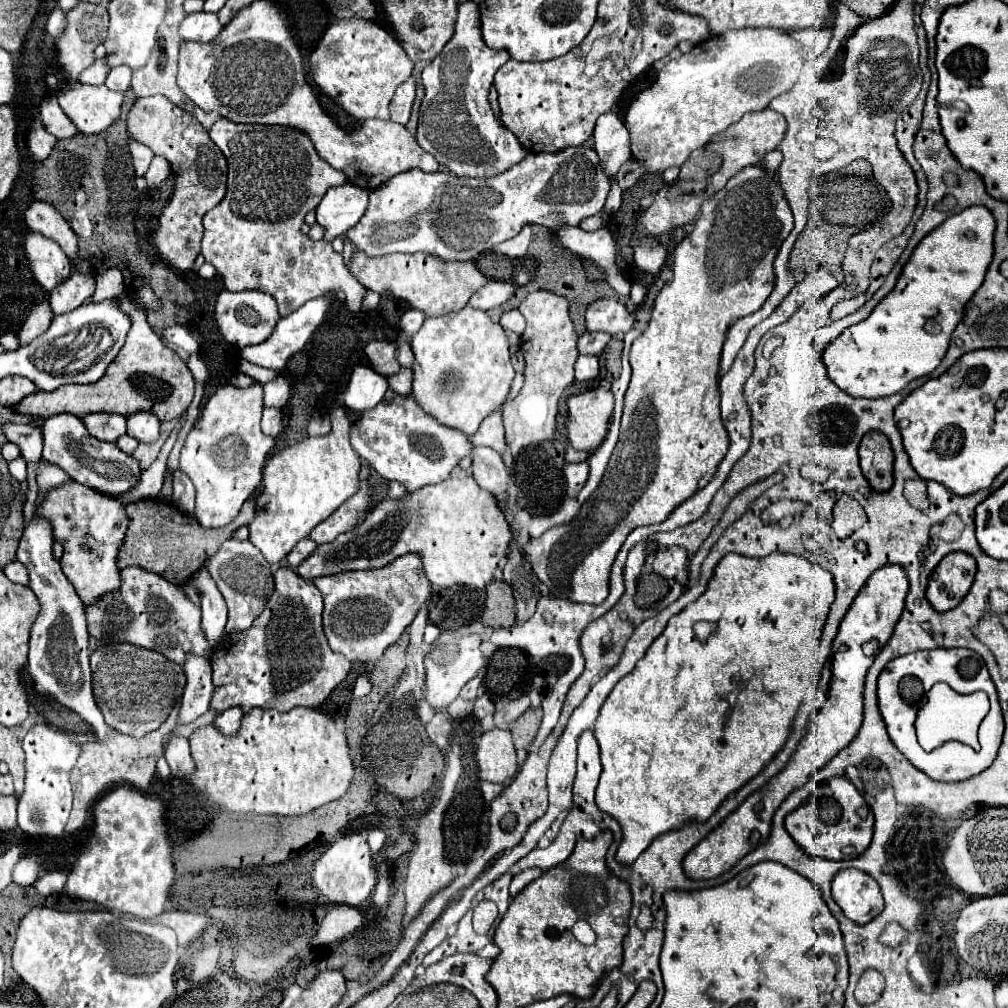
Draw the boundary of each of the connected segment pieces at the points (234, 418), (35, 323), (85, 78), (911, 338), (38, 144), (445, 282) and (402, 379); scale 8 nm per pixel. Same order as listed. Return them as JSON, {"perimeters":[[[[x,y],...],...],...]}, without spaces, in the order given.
{"perimeters":[[[[252,383],[246,389],[224,385],[204,405],[194,429],[190,431],[182,455],[180,469],[196,487],[196,517],[206,529],[226,527],[240,511],[242,503],[262,483],[262,469],[274,447],[274,439],[260,431],[264,409],[262,383]]],[[[44,299],[42,303],[38,303],[30,315],[26,317],[26,323],[22,325],[22,329],[18,331],[18,337],[20,337],[20,345],[26,345],[30,343],[32,339],[36,339],[38,335],[42,335],[50,323],[54,319],[54,313],[52,313],[52,307],[48,303],[48,299]]],[[[98,59],[94,65],[90,65],[88,69],[84,69],[78,75],[78,81],[80,83],[88,83],[88,85],[102,85],[106,81],[108,73],[110,73],[110,67],[106,67],[106,61]]],[[[982,205],[966,207],[964,211],[950,215],[940,227],[930,231],[922,243],[914,249],[914,255],[906,263],[896,287],[882,299],[868,319],[848,327],[842,335],[838,335],[824,351],[824,363],[828,369],[828,377],[848,395],[852,397],[888,397],[902,391],[910,381],[932,373],[950,343],[950,335],[960,323],[964,315],[966,303],[978,291],[984,281],[986,269],[992,263],[994,255],[994,229],[996,221],[990,209]]],[[[36,119],[36,121],[30,125],[30,133],[28,133],[28,137],[26,137],[26,145],[28,145],[28,151],[30,151],[30,159],[32,159],[34,163],[44,161],[44,159],[50,155],[54,143],[56,143],[56,137],[50,135],[50,133],[46,133],[42,121]]],[[[356,249],[352,253],[348,269],[366,289],[376,293],[390,293],[396,299],[404,299],[430,317],[466,307],[474,291],[484,287],[488,281],[478,271],[474,261],[444,261],[432,253],[390,253],[382,257],[368,257],[364,251]]],[[[402,369],[398,375],[388,377],[388,383],[398,395],[412,395],[412,375],[412,369]]]]}

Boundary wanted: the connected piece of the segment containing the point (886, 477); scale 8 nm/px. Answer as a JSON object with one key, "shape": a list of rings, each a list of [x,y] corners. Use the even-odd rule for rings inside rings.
{"shape":[[[880,431],[866,433],[862,437],[858,453],[860,453],[860,467],[864,471],[864,477],[870,481],[872,489],[876,493],[888,491],[894,485],[892,477],[894,453],[888,437]]]}

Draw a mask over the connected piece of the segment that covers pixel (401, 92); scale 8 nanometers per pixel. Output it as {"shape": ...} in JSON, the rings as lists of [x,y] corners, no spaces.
{"shape":[[[406,79],[394,93],[392,101],[390,101],[390,119],[396,123],[406,125],[410,119],[410,109],[414,103],[414,95],[416,95],[416,83],[414,79]]]}

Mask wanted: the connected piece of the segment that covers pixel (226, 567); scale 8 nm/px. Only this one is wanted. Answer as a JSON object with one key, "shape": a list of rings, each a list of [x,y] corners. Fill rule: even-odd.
{"shape":[[[226,541],[222,547],[206,561],[206,569],[216,581],[220,593],[228,605],[228,633],[244,631],[262,613],[268,597],[274,593],[274,573],[270,563],[264,559],[262,551],[250,541]]]}

